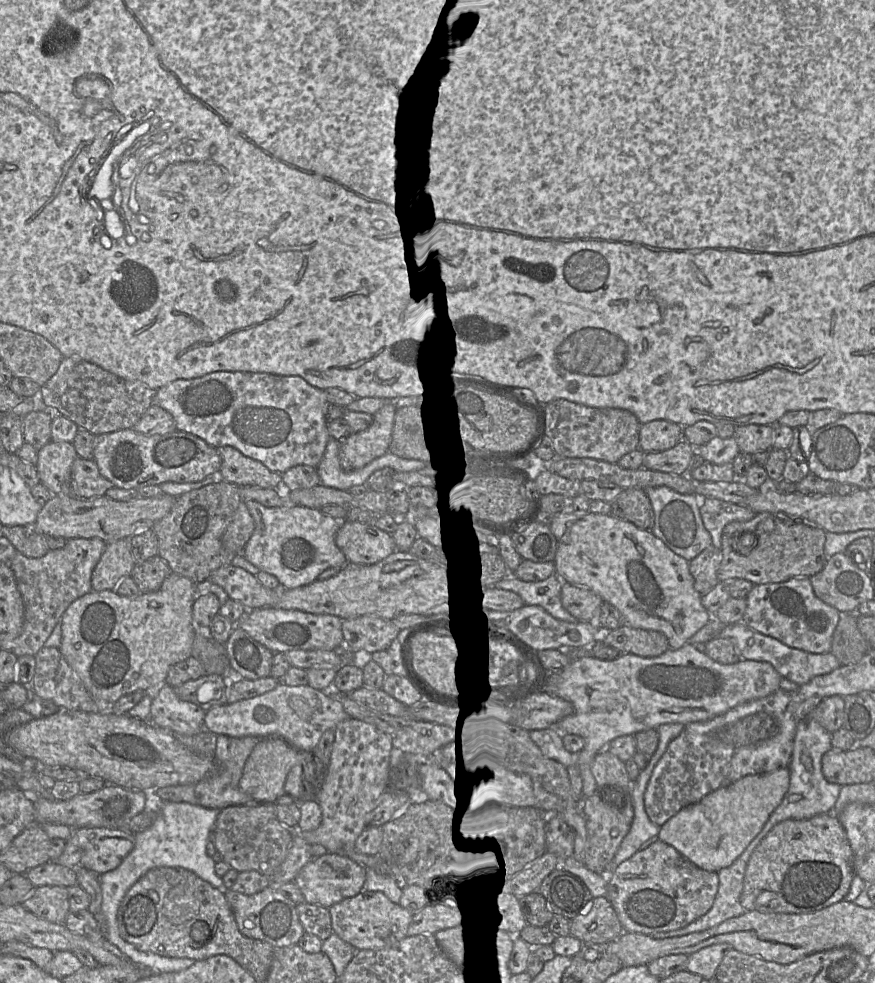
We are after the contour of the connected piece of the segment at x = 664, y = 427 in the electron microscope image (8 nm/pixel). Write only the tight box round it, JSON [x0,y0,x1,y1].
[639,420,683,453]

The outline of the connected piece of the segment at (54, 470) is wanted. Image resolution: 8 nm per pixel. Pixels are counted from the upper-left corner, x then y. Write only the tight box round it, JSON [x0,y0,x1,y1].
[35,441,78,495]

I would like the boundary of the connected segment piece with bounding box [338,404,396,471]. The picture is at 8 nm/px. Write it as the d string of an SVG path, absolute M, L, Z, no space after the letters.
M385 404L373 415L371 425L340 441L339 460L344 471L354 471L388 452L396 407Z

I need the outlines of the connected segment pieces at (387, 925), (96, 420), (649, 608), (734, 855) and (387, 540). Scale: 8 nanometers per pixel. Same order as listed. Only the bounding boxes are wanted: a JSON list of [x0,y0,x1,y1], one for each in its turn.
[[328,891,412,950],[39,356,157,435],[549,511,714,650],[658,767,790,872],[335,521,396,565]]

